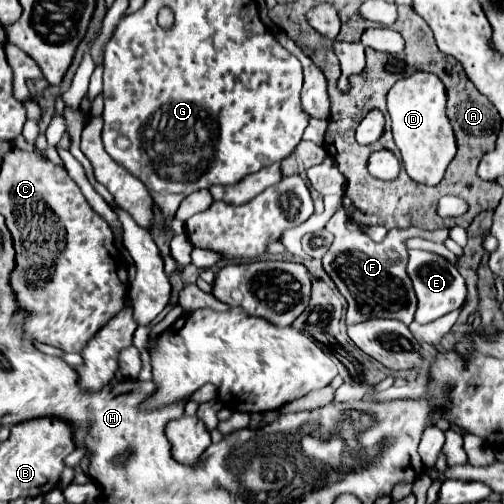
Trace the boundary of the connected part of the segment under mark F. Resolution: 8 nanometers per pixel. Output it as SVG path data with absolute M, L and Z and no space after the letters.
M340 207L332 219L326 223L326 229L336 235L334 243L330 245L328 253L324 255L324 271L332 277L338 291L348 301L348 313L346 323L354 325L372 317L388 317L398 319L406 325L414 321L416 313L416 295L412 289L412 281L406 273L408 263L408 247L406 241L410 237L422 237L428 241L444 243L448 239L448 231L422 231L416 227L410 229L392 229L390 237L386 237L382 243L374 243L364 231L348 231L346 229L348 215L344 213L344 207Z

